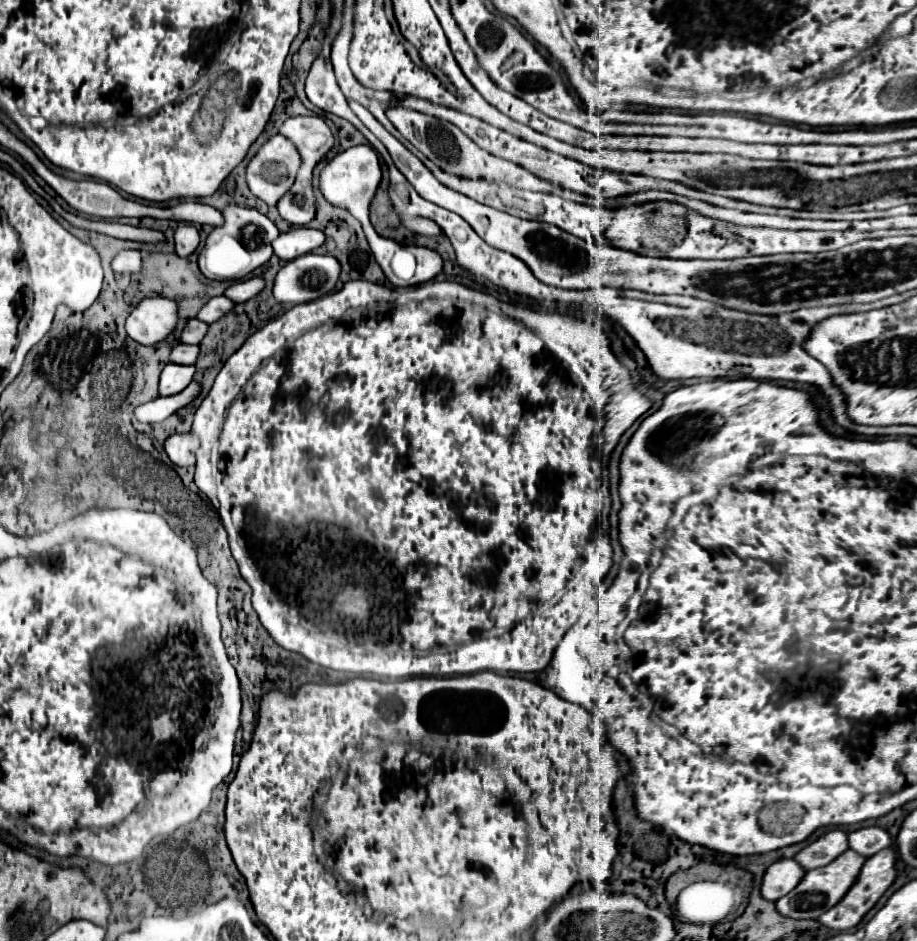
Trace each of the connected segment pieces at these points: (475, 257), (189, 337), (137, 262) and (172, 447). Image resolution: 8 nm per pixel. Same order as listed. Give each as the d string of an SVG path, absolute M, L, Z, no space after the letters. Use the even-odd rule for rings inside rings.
M469 230L469 240L465 240L465 244L463 242L455 244L455 252L457 252L457 264L461 268L467 268L469 272L487 278L493 284L497 284L497 286L501 286L501 288L505 288L509 292L525 294L525 296L531 296L531 298L537 298L537 300L547 300L547 298L553 300L553 286L547 286L547 284L539 282L533 276L533 272L529 270L529 266L525 262L521 262L519 258L511 256L509 252L501 252L497 248L487 246L473 230Z
M189 320L185 330L183 330L183 334L181 334L181 342L185 342L185 344L199 344L205 338L207 330L209 330L209 326L205 322Z
M123 250L115 256L113 260L113 270L117 272L127 272L127 274L139 274L143 268L143 258L145 254L139 250Z
M193 432L173 434L165 440L165 452L175 466L195 466L197 448L199 448L199 440L197 436L193 436ZM183 456L189 456L189 460Z

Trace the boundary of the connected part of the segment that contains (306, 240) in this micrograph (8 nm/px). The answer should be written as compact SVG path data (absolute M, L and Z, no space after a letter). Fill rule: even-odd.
M295 228L295 230L289 230L289 232L281 234L273 242L273 250L281 260L289 262L297 256L303 256L307 252L317 250L319 246L323 246L323 242L325 242L325 234L321 234L319 230Z

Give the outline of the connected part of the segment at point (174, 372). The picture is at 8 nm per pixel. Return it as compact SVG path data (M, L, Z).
M167 364L161 372L161 384L159 394L161 396L173 396L185 390L195 374L195 366L179 366L179 364Z

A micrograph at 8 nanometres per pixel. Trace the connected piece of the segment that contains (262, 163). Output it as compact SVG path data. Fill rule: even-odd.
M277 134L273 136L257 156L247 166L247 184L251 192L267 202L269 206L275 206L285 192L295 182L297 168L301 166L301 156L297 152L297 146L287 140L285 136Z

